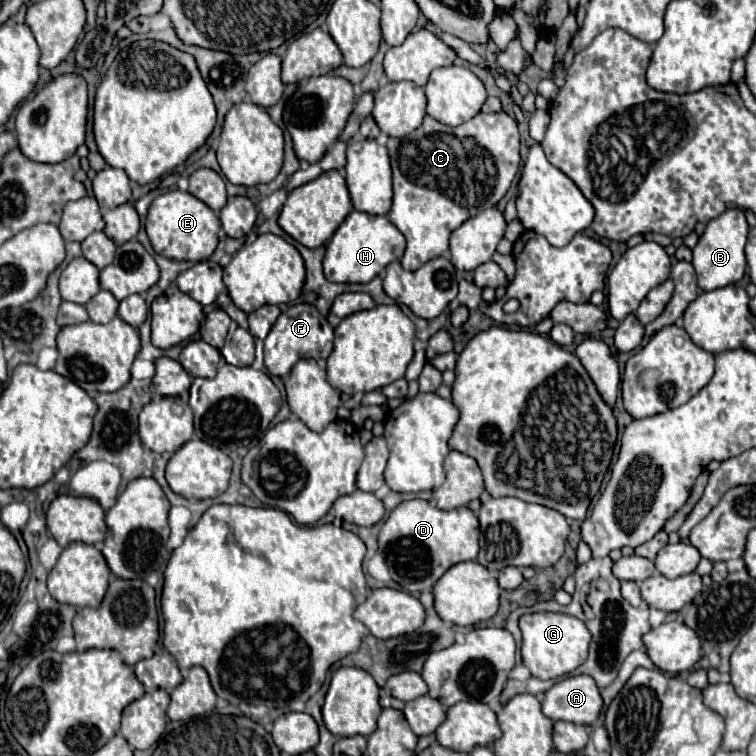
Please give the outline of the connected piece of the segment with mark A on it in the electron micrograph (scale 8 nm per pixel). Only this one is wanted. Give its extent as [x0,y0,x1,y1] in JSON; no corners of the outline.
[543,675,601,725]

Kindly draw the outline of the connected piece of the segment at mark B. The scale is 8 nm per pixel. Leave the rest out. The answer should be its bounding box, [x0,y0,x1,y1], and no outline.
[693,209,749,291]

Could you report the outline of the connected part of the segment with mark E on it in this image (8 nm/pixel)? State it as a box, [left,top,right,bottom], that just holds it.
[145,189,221,261]

